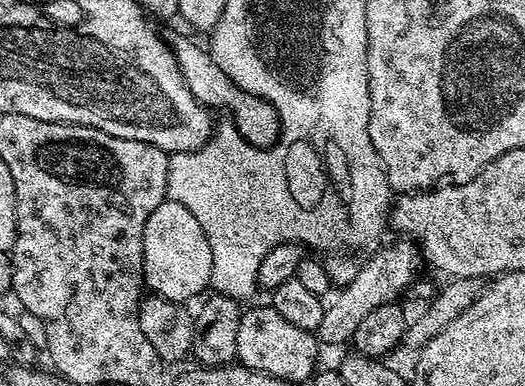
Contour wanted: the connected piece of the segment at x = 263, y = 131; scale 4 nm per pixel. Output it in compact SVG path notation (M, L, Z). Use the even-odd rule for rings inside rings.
M182 35L178 40L173 40L172 50L179 56L178 68L182 71L188 89L204 107L215 112L226 110L234 118L233 130L245 143L263 149L269 149L277 144L282 134L282 122L278 120L277 109L267 99L240 89L240 85L236 85L220 65L216 65L209 50L205 46L197 47L188 36Z

